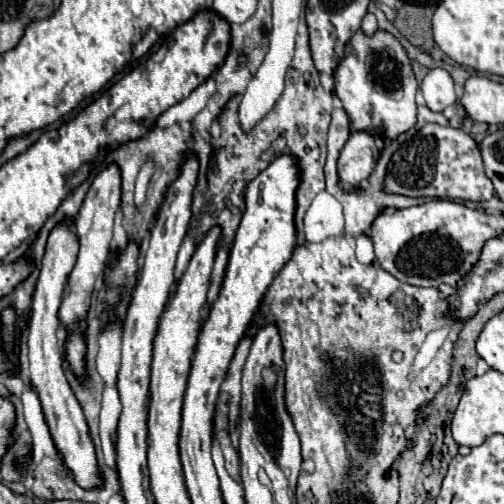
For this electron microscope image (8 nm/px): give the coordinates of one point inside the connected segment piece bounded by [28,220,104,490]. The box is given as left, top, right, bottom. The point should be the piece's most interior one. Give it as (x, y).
(68, 428)

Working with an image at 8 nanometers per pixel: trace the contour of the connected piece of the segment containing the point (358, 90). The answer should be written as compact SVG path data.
M358 30L346 46L346 56L334 72L336 96L342 100L352 126L360 132L378 134L396 140L416 126L416 90L412 66L400 42L388 32L376 32L372 38Z

